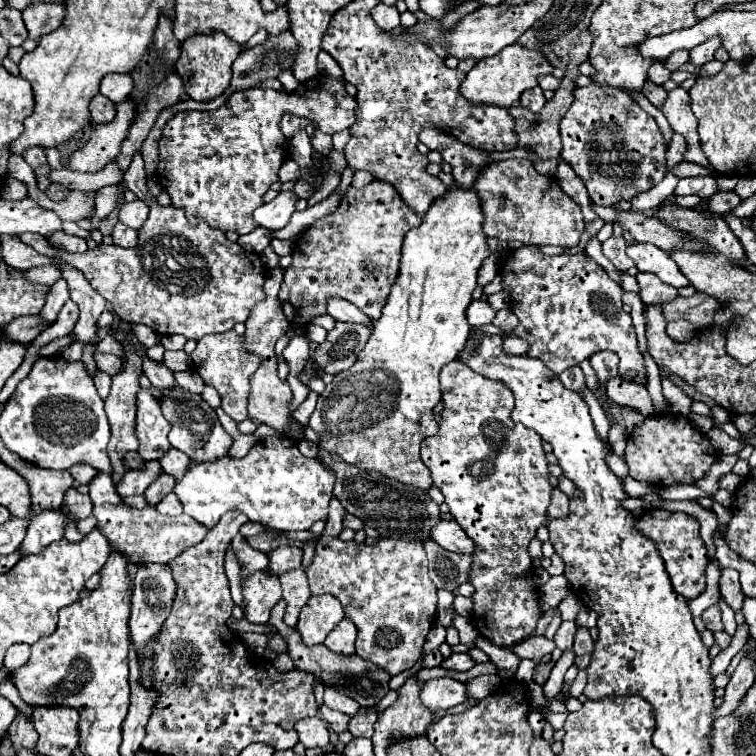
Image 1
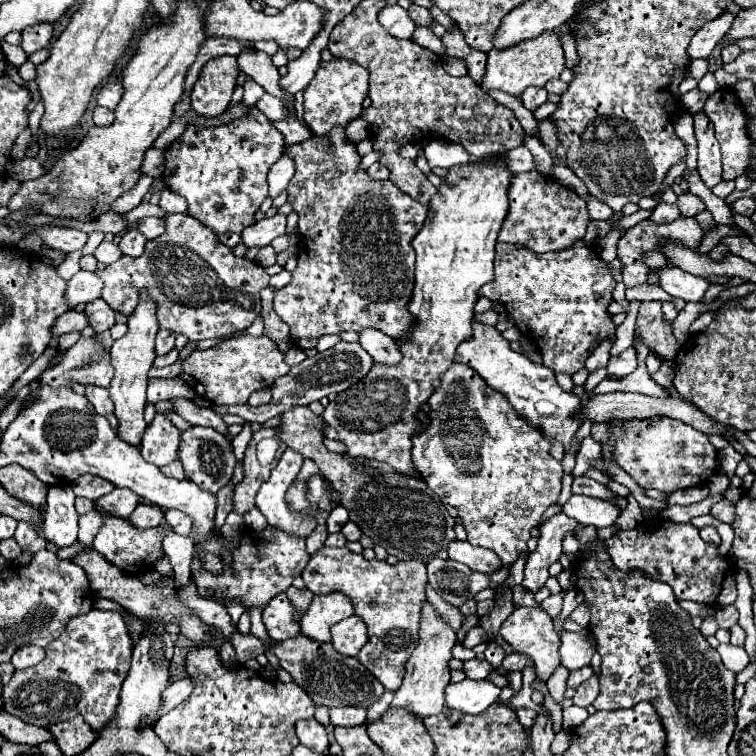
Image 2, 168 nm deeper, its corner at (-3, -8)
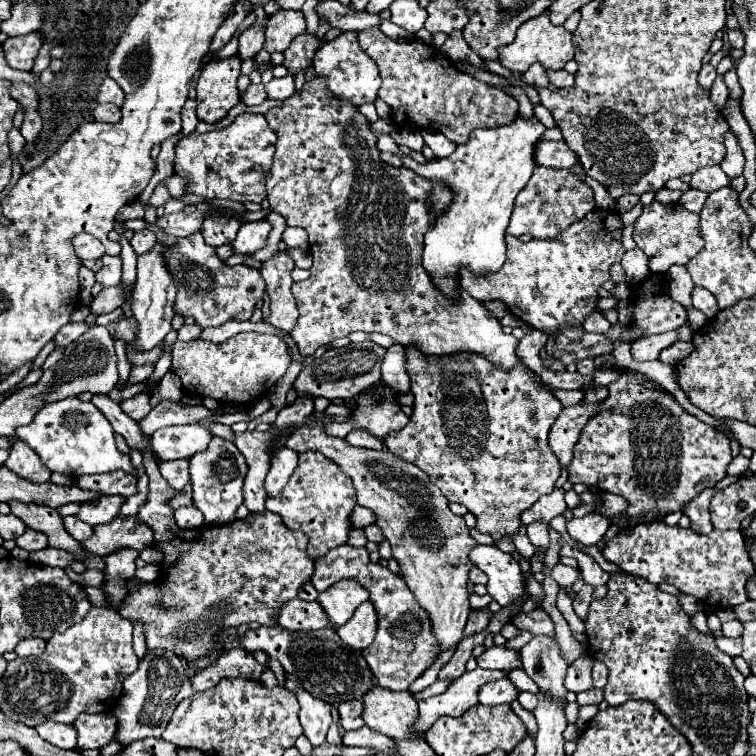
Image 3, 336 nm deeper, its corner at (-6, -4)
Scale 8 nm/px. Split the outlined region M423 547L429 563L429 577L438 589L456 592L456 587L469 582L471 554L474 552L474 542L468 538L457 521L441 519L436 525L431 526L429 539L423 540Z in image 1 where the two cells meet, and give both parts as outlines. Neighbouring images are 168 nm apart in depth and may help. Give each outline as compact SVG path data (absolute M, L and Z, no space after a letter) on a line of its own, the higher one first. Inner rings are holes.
M441 519L431 526L429 538L438 543L446 551L471 555L474 552L474 542L468 538L457 521Z
M432 538L423 540L429 563L429 577L438 589L456 592L456 587L469 582L471 555L446 551Z

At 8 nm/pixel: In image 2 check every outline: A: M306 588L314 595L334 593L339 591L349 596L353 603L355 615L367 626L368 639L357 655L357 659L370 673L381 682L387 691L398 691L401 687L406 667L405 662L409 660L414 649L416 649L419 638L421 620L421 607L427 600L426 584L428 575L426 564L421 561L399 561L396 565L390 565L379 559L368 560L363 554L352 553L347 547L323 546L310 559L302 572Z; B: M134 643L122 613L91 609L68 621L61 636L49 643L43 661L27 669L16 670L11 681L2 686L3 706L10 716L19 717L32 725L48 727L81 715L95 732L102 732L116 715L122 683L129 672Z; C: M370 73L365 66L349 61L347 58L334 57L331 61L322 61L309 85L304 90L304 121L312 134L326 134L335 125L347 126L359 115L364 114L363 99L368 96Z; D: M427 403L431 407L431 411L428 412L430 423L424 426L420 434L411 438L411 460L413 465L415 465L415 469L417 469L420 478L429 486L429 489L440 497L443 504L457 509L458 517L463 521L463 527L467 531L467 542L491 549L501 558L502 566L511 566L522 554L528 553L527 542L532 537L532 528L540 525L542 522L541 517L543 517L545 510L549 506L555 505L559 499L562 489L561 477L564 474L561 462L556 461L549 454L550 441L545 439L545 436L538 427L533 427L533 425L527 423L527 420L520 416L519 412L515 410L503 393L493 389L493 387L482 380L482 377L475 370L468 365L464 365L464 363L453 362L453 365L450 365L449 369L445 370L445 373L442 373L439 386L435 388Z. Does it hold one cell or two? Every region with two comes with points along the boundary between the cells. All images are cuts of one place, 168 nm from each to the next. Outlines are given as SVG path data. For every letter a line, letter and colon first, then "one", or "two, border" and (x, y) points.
A: one
B: one
C: one
D: one

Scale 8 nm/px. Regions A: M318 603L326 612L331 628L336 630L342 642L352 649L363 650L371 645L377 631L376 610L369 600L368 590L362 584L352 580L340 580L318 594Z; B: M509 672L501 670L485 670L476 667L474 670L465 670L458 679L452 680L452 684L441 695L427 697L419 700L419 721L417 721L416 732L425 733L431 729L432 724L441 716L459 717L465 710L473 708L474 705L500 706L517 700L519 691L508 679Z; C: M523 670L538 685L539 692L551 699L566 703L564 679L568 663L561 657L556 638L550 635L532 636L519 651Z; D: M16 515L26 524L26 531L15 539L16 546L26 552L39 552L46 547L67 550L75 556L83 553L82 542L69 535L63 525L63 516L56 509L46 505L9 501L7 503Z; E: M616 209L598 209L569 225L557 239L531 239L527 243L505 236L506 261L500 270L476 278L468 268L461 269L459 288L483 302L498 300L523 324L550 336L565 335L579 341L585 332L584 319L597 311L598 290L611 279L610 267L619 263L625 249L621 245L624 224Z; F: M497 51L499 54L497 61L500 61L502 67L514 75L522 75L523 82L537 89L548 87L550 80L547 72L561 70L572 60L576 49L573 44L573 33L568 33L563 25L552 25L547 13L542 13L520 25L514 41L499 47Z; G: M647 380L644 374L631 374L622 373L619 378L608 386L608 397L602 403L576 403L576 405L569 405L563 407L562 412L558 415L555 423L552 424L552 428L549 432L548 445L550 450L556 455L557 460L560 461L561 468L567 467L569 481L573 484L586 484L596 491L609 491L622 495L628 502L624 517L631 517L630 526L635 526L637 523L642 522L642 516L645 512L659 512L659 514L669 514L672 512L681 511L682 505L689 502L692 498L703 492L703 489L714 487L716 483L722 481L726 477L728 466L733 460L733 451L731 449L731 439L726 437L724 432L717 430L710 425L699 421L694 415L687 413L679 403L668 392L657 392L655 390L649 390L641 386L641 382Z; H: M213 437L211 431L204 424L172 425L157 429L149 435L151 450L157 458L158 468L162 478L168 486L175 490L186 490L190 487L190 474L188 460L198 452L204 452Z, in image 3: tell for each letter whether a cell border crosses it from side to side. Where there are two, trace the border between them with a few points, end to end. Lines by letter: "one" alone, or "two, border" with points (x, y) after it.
A: two, border (368, 600), (365, 600), (336, 630)
B: two, border (506, 678), (499, 678), (485, 683), (477, 692), (478, 703)
C: one
D: two, border (26, 528), (39, 530), (46, 537), (49, 545)
E: one
F: two, border (546, 72), (539, 63), (533, 63), (523, 75)
G: two, border (601, 403), (596, 414), (581, 429), (577, 440), (573, 444), (572, 458), (567, 466)
H: two, border (187, 460), (185, 458), (177, 458), (158, 461)

